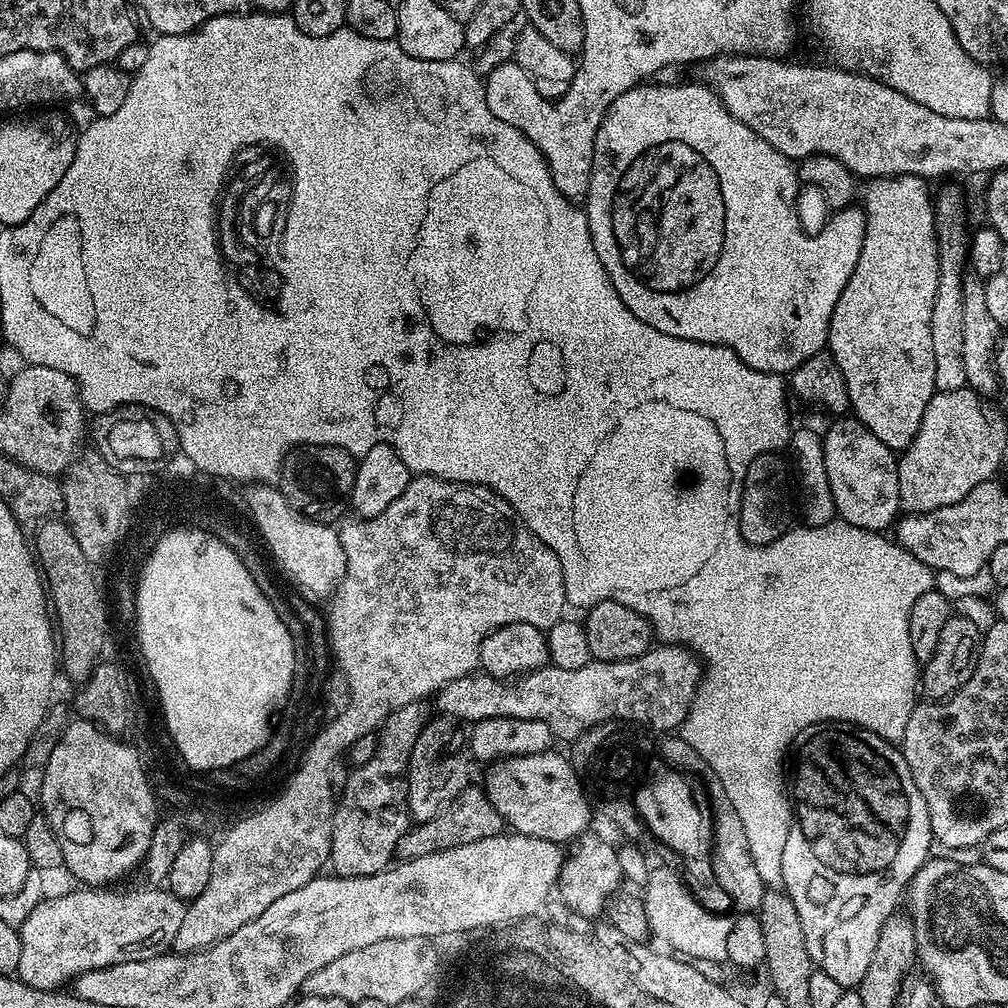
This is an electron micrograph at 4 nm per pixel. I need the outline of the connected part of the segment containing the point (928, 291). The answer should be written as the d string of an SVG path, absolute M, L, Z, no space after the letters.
M877 176L863 181L864 189L860 196L864 209L864 241L862 254L858 254L858 266L854 266L854 274L850 274L850 282L846 282L846 290L838 294L838 306L834 306L834 314L830 318L827 351L831 352L838 370L842 370L842 378L846 378L848 403L850 412L874 434L874 438L882 438L886 446L893 450L903 450L914 442L914 434L918 434L918 426L922 422L922 414L926 414L926 406L936 392L934 382L934 346L930 339L930 318L934 314L934 294L938 294L938 242L936 241L936 210L934 196L928 193L929 181L922 176Z

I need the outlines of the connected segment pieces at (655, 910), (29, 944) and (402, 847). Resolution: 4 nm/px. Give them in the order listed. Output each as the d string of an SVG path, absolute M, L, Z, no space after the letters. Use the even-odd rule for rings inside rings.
M656 865L649 869L648 880L642 890L644 909L648 918L651 935L655 936L670 950L681 950L691 956L723 963L727 959L726 941L733 929L733 919L706 911L699 901L691 895L682 881L681 875ZM664 943L664 944L663 944Z
M80 886L77 892L64 892L61 896L52 896L34 905L28 917L18 924L22 942L22 958L18 958L16 967L18 978L35 988L56 990L90 970L109 968L118 962L138 962L167 953L182 926L185 901L160 886L145 889L145 892L108 892L112 890Z
M467 787L434 818L409 827L407 834L401 838L396 847L396 856L401 861L413 860L426 854L434 854L438 850L457 848L487 836L498 836L502 832L502 821L492 809L492 803L479 787ZM501 827L501 828L500 828Z

